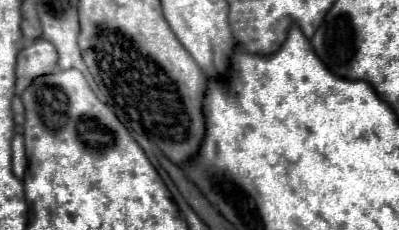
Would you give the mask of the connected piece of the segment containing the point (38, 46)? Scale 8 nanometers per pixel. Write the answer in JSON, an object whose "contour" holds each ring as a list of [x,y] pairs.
{"contour":[[[42,37],[26,45],[18,53],[18,65],[16,65],[16,95],[20,95],[34,77],[54,73],[58,61],[56,47],[50,41],[44,41]]]}

